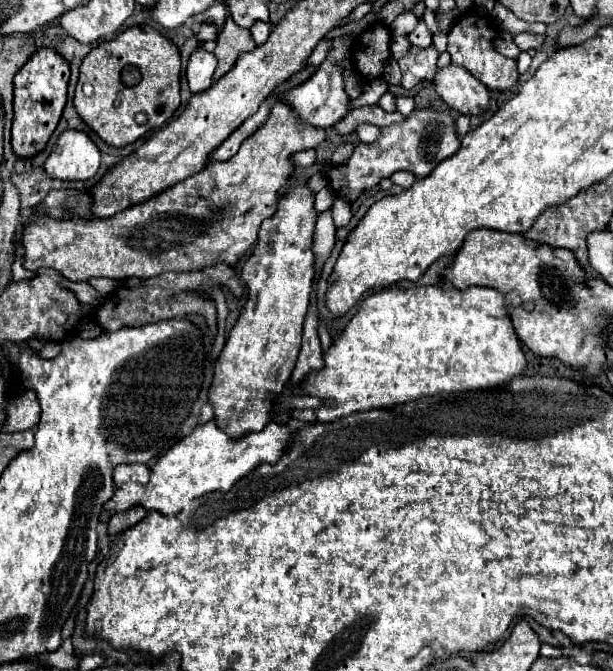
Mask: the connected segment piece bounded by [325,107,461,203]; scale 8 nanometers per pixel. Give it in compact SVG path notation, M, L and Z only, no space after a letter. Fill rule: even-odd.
M435 107L415 109L401 123L381 127L381 135L375 143L357 143L347 165L331 165L327 173L327 185L337 197L353 203L363 191L375 187L379 179L391 177L397 171L411 171L415 177L427 177L443 159L451 157L461 145L461 139L455 131L455 119L449 109L441 111Z

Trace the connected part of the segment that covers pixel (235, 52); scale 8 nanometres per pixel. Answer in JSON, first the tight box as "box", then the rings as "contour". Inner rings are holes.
{"box":[213,17,255,79],"contour":[[[227,17],[221,35],[217,37],[217,47],[215,47],[215,57],[219,59],[217,71],[213,75],[213,79],[221,79],[237,61],[239,53],[243,51],[251,51],[255,49],[255,41],[249,33],[249,29],[243,29],[239,25],[235,25],[235,21],[231,17]]]}

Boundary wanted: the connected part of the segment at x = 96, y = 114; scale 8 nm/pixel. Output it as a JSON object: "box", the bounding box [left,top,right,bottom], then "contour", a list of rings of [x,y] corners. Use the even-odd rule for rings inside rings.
{"box":[75,25,181,147],"contour":[[[135,25],[125,29],[123,33],[115,35],[109,41],[99,43],[93,47],[83,63],[81,75],[75,89],[75,109],[79,111],[81,119],[109,145],[123,147],[127,143],[137,141],[147,131],[163,125],[179,107],[179,73],[181,73],[181,59],[179,49],[151,25]],[[85,85],[93,87],[93,93],[87,95],[83,91]]]}

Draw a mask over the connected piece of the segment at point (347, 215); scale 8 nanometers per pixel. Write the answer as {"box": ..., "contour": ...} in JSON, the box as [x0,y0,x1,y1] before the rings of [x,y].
{"box":[331,199,351,227],"contour":[[[337,199],[331,207],[333,221],[337,227],[345,227],[351,221],[351,205],[347,205],[343,199]]]}

